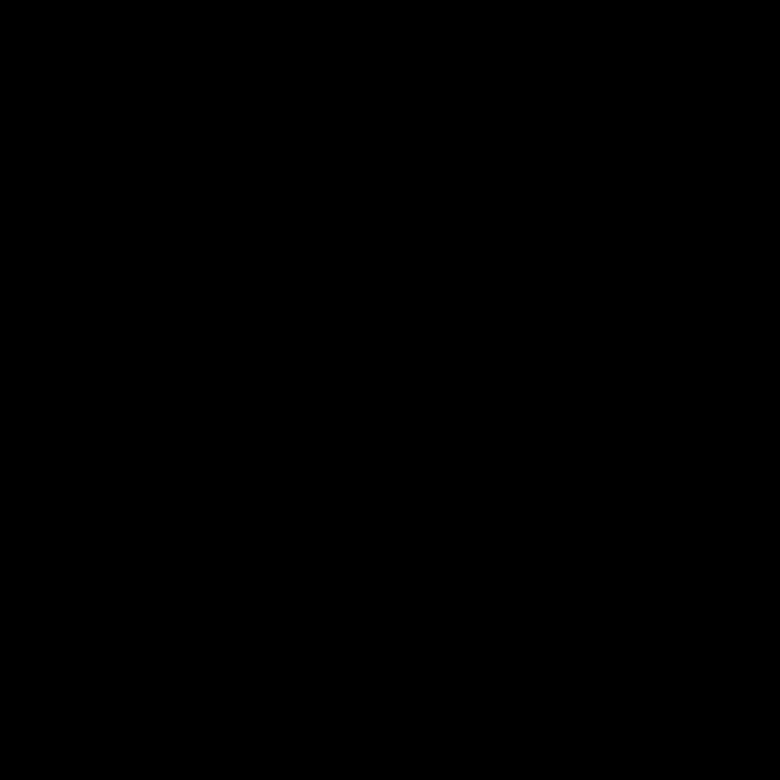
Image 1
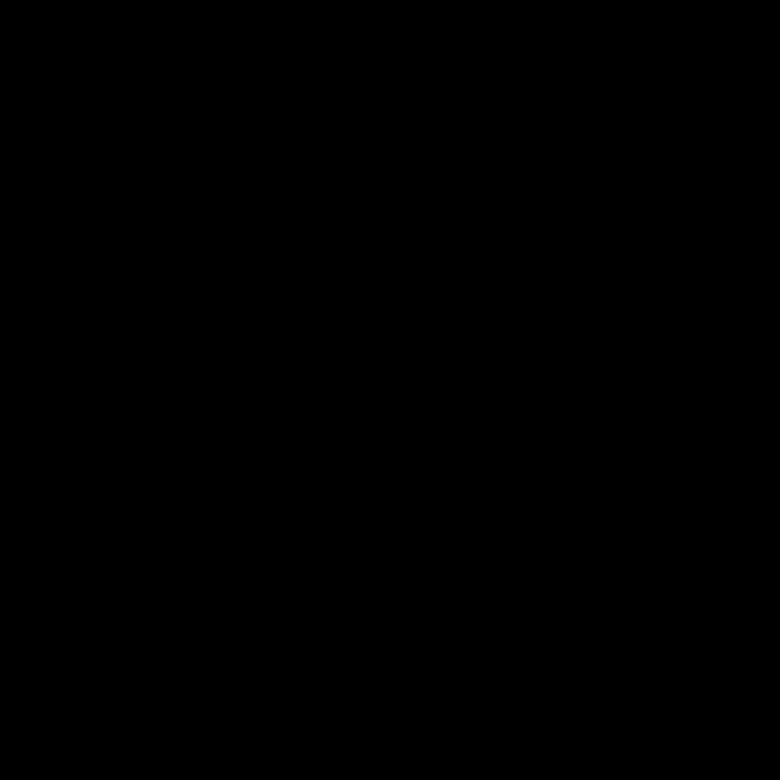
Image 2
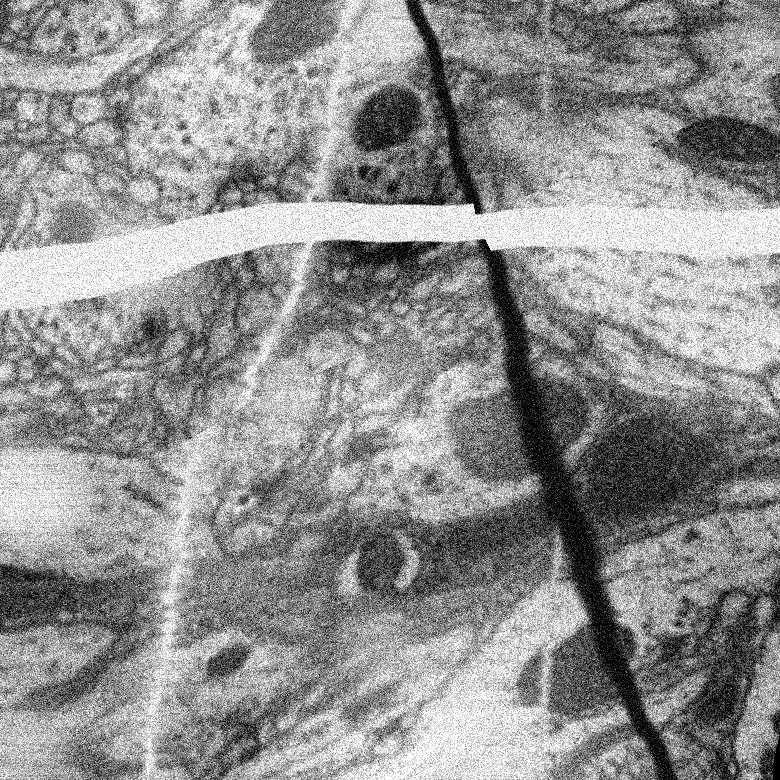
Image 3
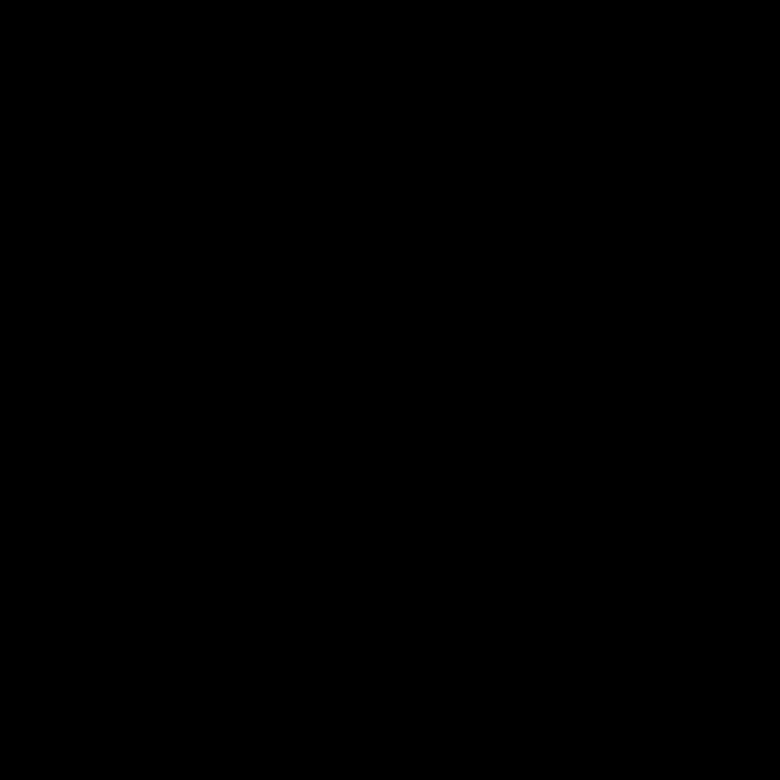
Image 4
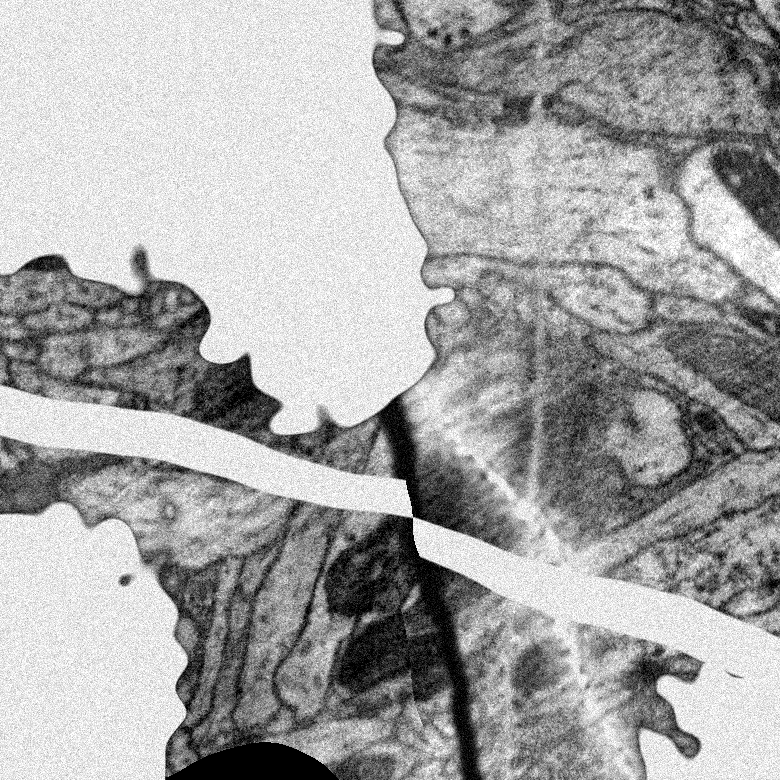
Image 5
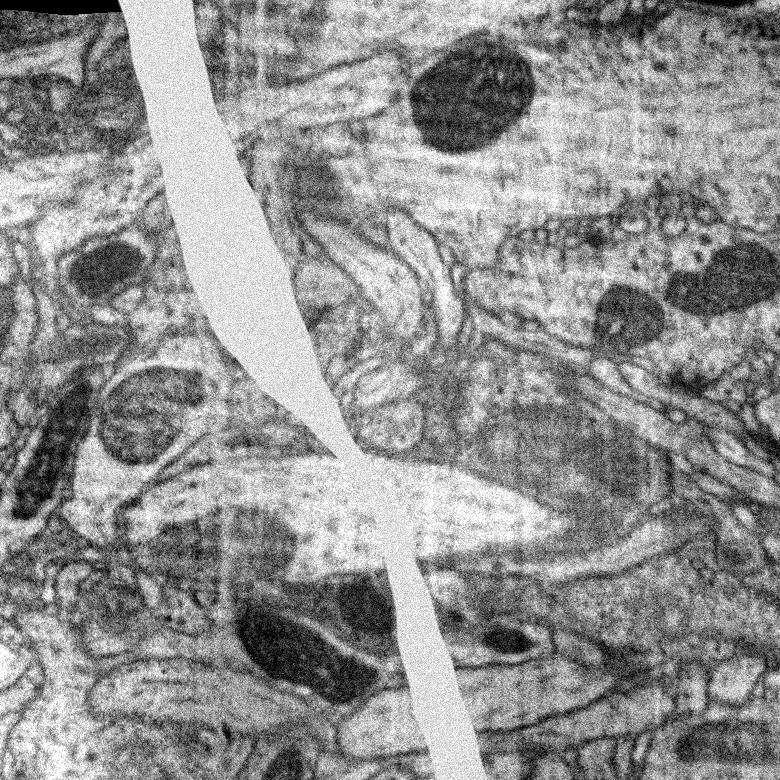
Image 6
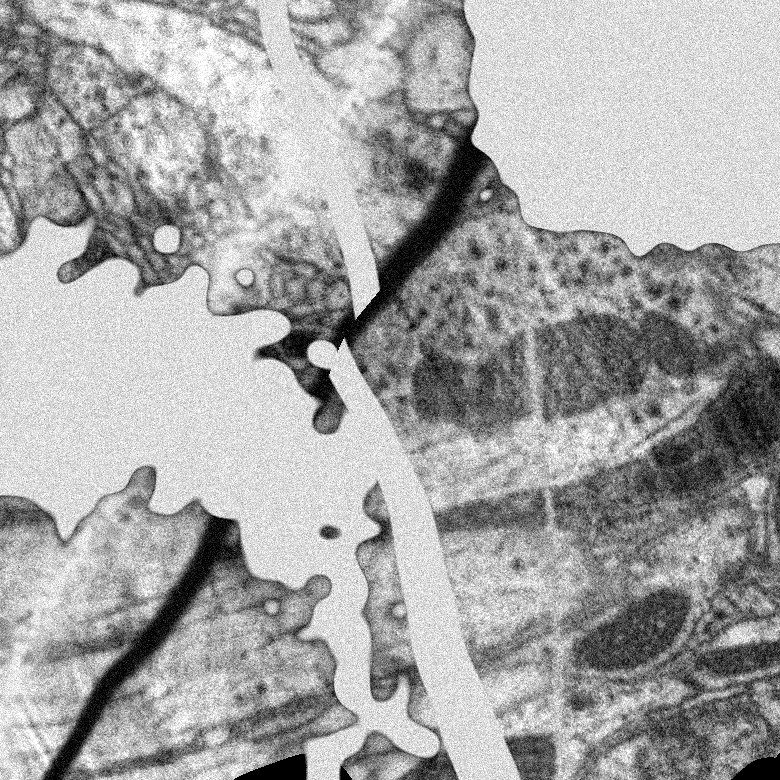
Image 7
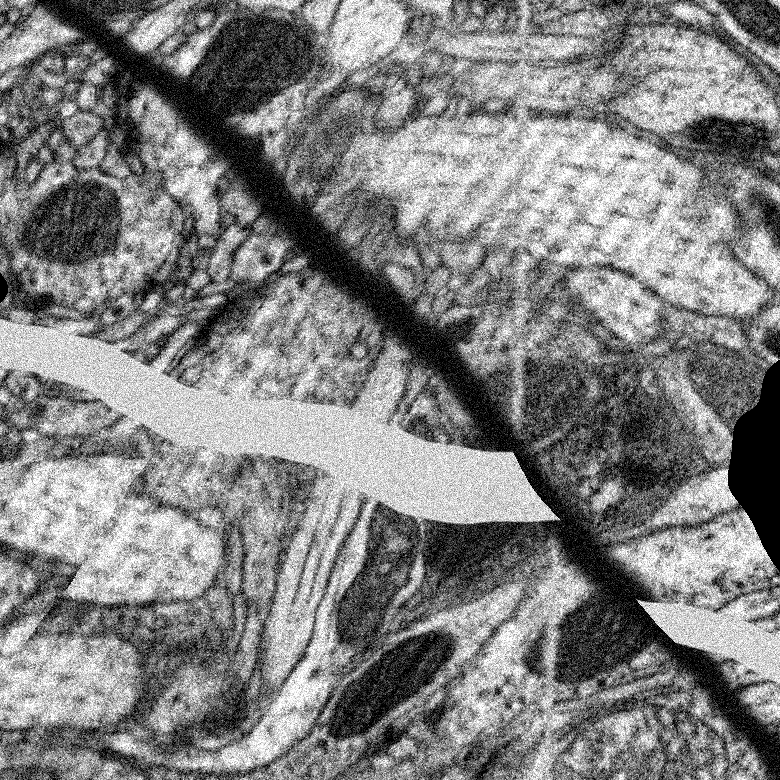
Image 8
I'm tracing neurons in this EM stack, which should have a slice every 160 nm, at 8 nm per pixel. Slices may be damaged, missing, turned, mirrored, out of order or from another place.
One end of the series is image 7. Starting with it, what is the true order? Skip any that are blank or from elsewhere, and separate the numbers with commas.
7, 3, 8, 5, 6

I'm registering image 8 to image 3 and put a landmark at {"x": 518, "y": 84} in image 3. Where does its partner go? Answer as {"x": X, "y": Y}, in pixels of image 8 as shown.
{"x": 494, "y": 115}

